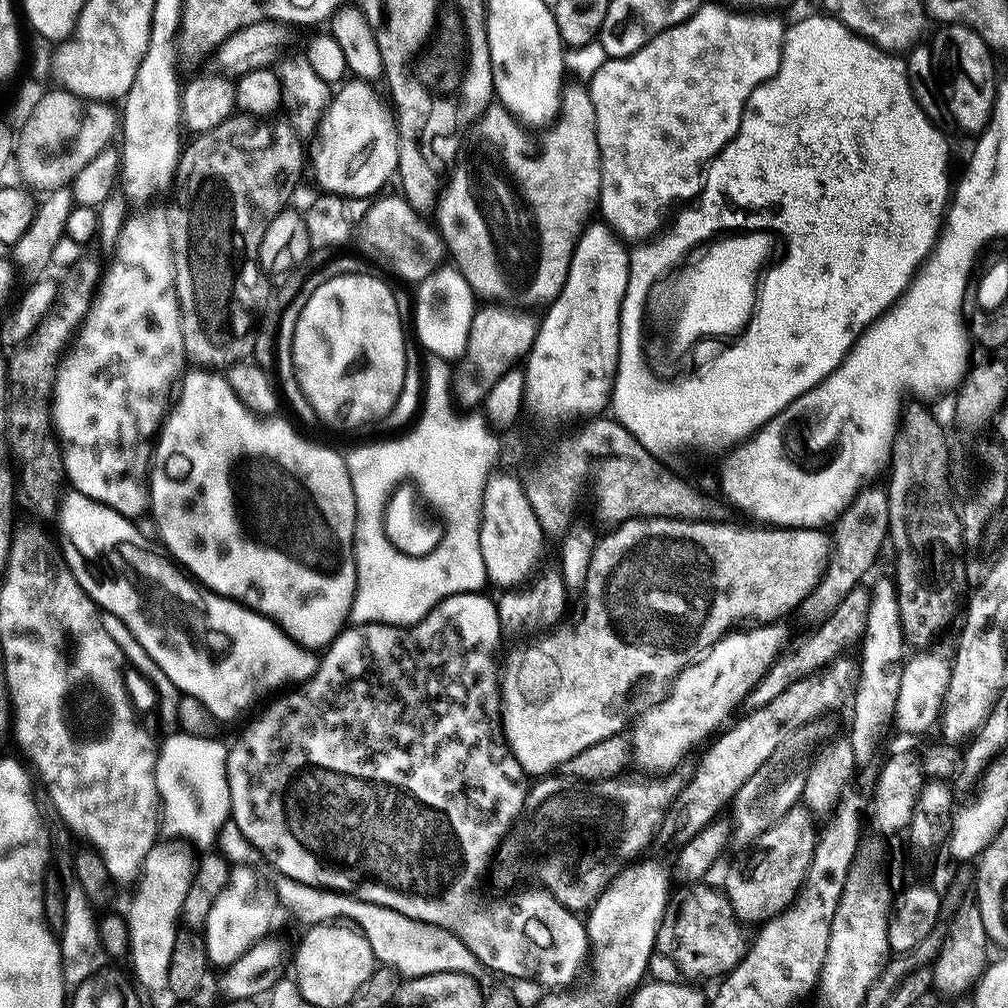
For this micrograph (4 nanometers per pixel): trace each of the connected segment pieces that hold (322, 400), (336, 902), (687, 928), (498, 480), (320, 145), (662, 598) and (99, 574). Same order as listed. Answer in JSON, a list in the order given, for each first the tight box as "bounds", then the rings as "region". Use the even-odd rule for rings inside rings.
[{"bounds":[292,271,410,428],"region":[[[367,271],[351,272],[345,276],[335,276],[322,282],[322,286],[318,286],[318,290],[314,290],[314,294],[310,294],[306,306],[302,306],[302,314],[298,314],[298,326],[294,326],[292,357],[294,358],[298,386],[302,390],[302,394],[306,394],[315,419],[317,421],[320,419],[322,423],[329,424],[332,428],[360,428],[363,424],[370,423],[371,420],[383,421],[385,414],[394,406],[394,402],[398,402],[398,394],[402,390],[402,382],[406,374],[406,362],[410,358],[410,352],[404,349],[405,321],[398,314],[398,302],[394,288],[391,288],[386,281],[379,280],[378,277],[368,275]]]},{"bounds":[270,873,484,979],"region":[[[273,873],[270,886],[277,903],[284,907],[304,926],[346,921],[354,925],[367,941],[377,963],[391,968],[403,979],[426,977],[432,973],[458,973],[473,978],[484,972],[482,963],[470,952],[455,932],[437,924],[422,923],[404,914],[384,908],[380,904],[364,903],[347,893],[333,892],[331,889],[312,887],[297,879]]]},{"bounds":[650,886,749,984],"region":[[[692,886],[684,896],[684,901],[680,904],[680,909],[676,912],[676,960],[671,960],[668,956],[653,955],[650,965],[650,976],[653,981],[665,984],[675,984],[681,980],[684,982],[700,982],[696,980],[712,980],[724,978],[733,972],[739,964],[744,961],[746,953],[749,951],[749,941],[744,941],[744,928],[741,917],[736,915],[732,908],[732,903],[728,901],[723,891],[712,888],[698,888],[702,886]]]},{"bounds":[480,471,546,590],"region":[[[493,471],[482,490],[482,510],[480,511],[480,545],[482,562],[486,566],[489,581],[500,590],[511,590],[523,585],[526,578],[533,575],[540,551],[544,548],[546,534],[526,498],[526,490],[519,475]]]},{"bounds":[310,79,398,198],"region":[[[349,79],[335,89],[328,101],[328,109],[316,127],[310,143],[310,170],[324,194],[353,198],[372,198],[381,191],[388,179],[397,175],[398,136],[391,119],[384,117],[374,92],[365,81]],[[377,191],[377,192],[376,192]],[[376,192],[376,193],[375,193]]]},{"bounds":[500,516,830,778],"region":[[[641,516],[635,520],[623,520],[608,533],[601,535],[590,558],[589,570],[586,573],[582,589],[584,601],[580,604],[580,613],[576,620],[565,619],[547,630],[541,631],[533,640],[525,644],[516,644],[502,660],[500,681],[500,722],[504,726],[504,741],[508,749],[525,774],[532,778],[544,778],[555,768],[568,766],[576,756],[590,746],[621,735],[628,724],[628,695],[635,690],[636,684],[643,680],[675,681],[692,664],[699,662],[711,652],[712,647],[745,622],[776,622],[787,612],[792,612],[800,603],[807,601],[812,591],[819,584],[828,566],[830,540],[823,531],[815,528],[777,528],[775,526],[752,526],[743,528],[740,524],[715,524],[712,520],[697,518],[694,520],[671,520],[665,516]]]},{"bounds":[58,490,318,720],"region":[[[75,490],[63,493],[58,504],[59,512],[60,532],[68,539],[62,544],[62,555],[78,586],[82,586],[100,612],[122,618],[122,622],[126,622],[126,630],[130,630],[130,634],[170,678],[178,692],[202,702],[213,720],[236,720],[263,696],[271,697],[289,686],[299,686],[315,675],[318,656],[313,649],[295,644],[261,612],[246,608],[236,600],[229,600],[219,592],[202,590],[201,585],[189,579],[167,555],[159,551],[151,552],[136,544],[140,540],[140,532],[129,517]]]}]

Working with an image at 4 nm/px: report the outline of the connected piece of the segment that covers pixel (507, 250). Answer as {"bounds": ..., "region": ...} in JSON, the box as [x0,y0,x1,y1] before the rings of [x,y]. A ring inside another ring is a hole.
{"bounds":[434,83,600,310],"region":[[[565,83],[560,97],[559,116],[539,134],[521,124],[511,112],[504,109],[503,104],[493,102],[489,104],[488,108],[492,112],[492,176],[468,176],[468,180],[492,180],[492,184],[472,184],[472,188],[484,188],[484,192],[464,192],[464,196],[448,196],[448,192],[445,192],[441,187],[434,207],[434,214],[436,214],[434,224],[444,240],[444,247],[451,263],[463,274],[477,297],[488,302],[499,302],[504,306],[519,306],[524,310],[531,309],[533,307],[531,304],[547,306],[555,300],[556,295],[562,290],[562,286],[566,282],[566,274],[570,270],[570,262],[574,258],[574,246],[589,223],[590,217],[588,215],[591,212],[595,213],[598,208],[600,155],[598,154],[598,126],[594,118],[594,102],[590,102],[590,94],[583,83]]]}

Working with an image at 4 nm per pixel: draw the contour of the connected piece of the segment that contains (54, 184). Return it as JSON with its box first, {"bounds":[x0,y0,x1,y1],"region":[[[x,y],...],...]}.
{"bounds":[14,90,118,190],"region":[[[48,90],[15,137],[14,164],[20,167],[25,185],[51,190],[66,188],[73,178],[118,136],[118,112],[103,100],[83,100],[67,90]]]}

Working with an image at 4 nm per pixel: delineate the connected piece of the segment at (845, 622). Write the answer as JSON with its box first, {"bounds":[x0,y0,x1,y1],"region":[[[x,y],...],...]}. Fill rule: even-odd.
{"bounds":[743,586,869,710],"region":[[[860,586],[856,587],[850,594],[846,594],[846,598],[842,598],[839,606],[821,619],[824,621],[821,622],[820,628],[814,629],[796,649],[793,647],[791,650],[785,651],[772,663],[770,670],[754,686],[754,690],[750,690],[750,694],[744,700],[743,707],[748,710],[762,708],[770,702],[774,702],[774,698],[778,698],[790,686],[794,686],[794,682],[807,676],[814,676],[833,662],[839,661],[843,657],[840,655],[852,643],[855,645],[864,634],[868,601],[869,593],[865,589],[863,592],[863,587]]]}

